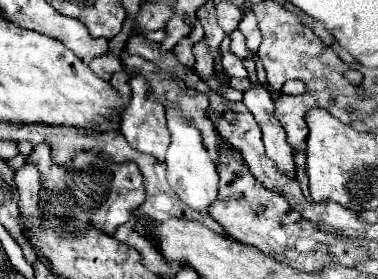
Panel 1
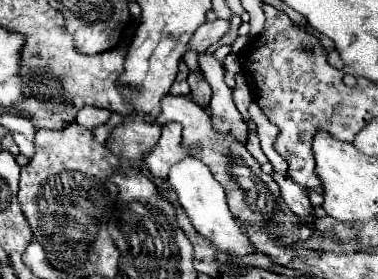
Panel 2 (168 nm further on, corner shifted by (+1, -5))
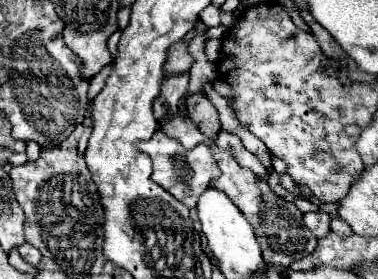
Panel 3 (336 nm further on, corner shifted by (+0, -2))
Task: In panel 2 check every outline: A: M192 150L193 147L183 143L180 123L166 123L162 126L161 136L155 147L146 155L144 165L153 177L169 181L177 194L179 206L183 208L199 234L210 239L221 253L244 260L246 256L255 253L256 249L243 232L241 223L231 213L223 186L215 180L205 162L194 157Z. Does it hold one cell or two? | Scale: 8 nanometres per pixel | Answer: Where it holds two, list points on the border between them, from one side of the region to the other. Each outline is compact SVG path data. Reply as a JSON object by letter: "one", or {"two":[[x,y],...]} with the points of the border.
{"A":{"two":[[192,155],[186,156],[173,164],[167,173],[168,179]]}}

